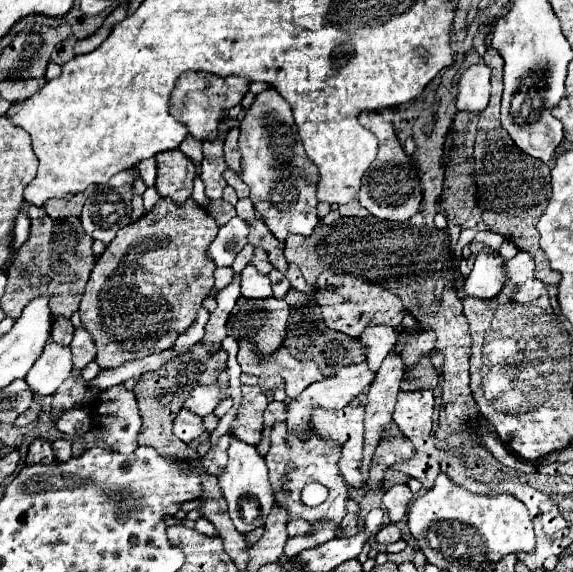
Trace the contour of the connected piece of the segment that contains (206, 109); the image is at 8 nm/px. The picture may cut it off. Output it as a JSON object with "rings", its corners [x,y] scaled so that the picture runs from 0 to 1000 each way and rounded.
{"rings":[[[323,126],[316,140],[309,140],[309,154],[302,157],[298,168],[298,199],[323,213],[330,224],[330,234],[340,245],[375,245],[379,238],[379,220],[386,203],[400,196],[400,189],[421,182],[424,168],[435,161],[435,147],[442,140],[417,136],[417,133],[375,133],[375,129],[358,129],[358,126]]]}

